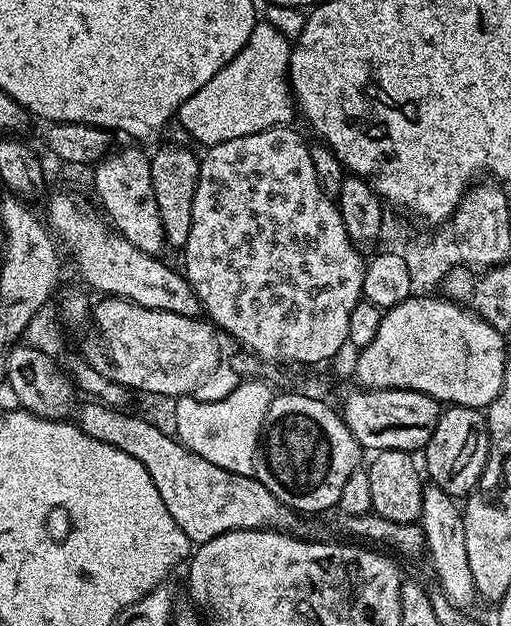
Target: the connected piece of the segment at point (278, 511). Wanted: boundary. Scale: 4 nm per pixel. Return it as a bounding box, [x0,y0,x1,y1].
[81,400,299,544]

